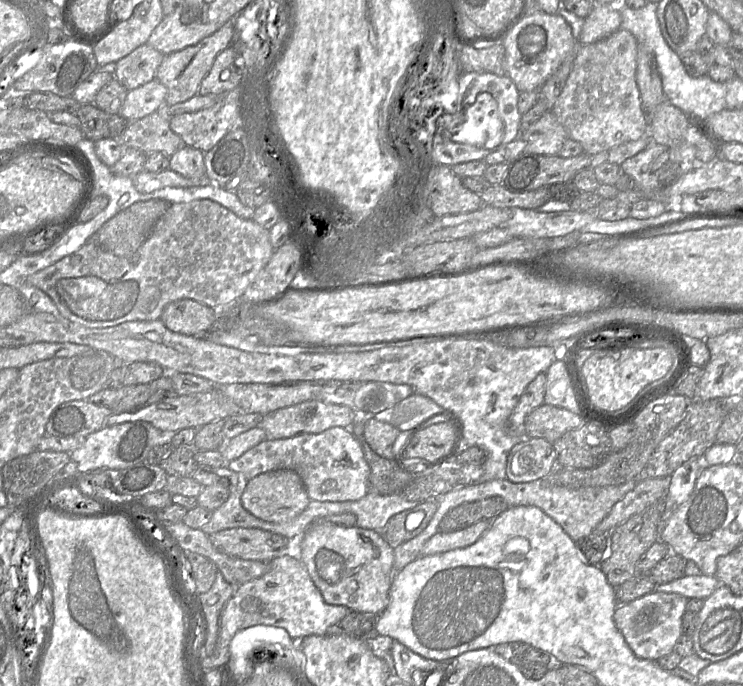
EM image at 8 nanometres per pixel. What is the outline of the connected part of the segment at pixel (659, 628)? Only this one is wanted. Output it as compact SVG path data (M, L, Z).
M651 592L617 606L613 620L632 652L640 659L657 661L673 652L682 635L682 615L688 599L674 593Z

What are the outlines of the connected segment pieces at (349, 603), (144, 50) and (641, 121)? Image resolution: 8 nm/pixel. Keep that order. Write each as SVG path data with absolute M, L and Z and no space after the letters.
M315 521L296 542L296 554L305 565L312 581L322 594L324 601L331 605L342 605L351 611L381 614L390 602L390 586L393 578L393 548L380 532L345 527L326 521Z
M143 44L116 62L114 78L127 90L135 89L155 79L164 55Z
M618 29L611 35L590 44L579 44L565 86L550 110L564 127L567 137L579 142L585 154L595 156L625 142L648 134L648 114L644 111L636 81L639 42L628 30Z

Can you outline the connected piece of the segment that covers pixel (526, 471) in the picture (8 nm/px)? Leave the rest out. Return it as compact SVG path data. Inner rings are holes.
M540 438L521 439L510 451L505 479L528 483L548 477L556 468L553 443Z

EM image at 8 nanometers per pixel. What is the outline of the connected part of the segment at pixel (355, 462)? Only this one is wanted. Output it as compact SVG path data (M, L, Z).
M332 427L321 433L318 433L318 434L301 434L301 435L290 437L290 438L282 438L282 439L275 439L275 440L265 439L262 442L260 442L257 445L250 448L249 450L247 450L244 454L242 454L237 459L234 459L234 460L226 463L226 466L230 470L232 470L236 473L242 474L247 481L261 473L265 473L265 472L269 472L269 471L280 470L280 469L292 470L301 477L301 479L305 485L305 488L306 488L307 495L308 495L309 499L313 500L313 501L322 501L322 502L356 501L356 500L359 500L362 497L364 497L369 492L370 470L369 470L368 464L364 457L363 448L362 448L360 442L357 440L357 438L354 436L352 431L350 430L350 428Z

